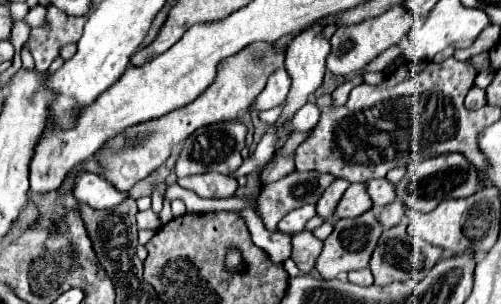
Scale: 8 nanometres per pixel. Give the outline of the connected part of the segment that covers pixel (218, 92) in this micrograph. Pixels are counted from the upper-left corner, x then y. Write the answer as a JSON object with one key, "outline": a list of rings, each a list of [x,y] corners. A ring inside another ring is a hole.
{"outline":[[[256,42],[250,44],[248,48],[240,50],[236,56],[228,56],[218,64],[218,74],[216,80],[212,82],[210,88],[202,96],[198,96],[192,104],[174,110],[158,120],[150,120],[144,124],[138,124],[136,128],[128,128],[128,132],[122,132],[116,136],[116,140],[110,140],[96,156],[96,160],[106,166],[104,178],[116,184],[120,190],[130,190],[138,180],[146,178],[152,170],[156,170],[172,152],[172,146],[184,142],[192,132],[198,128],[216,124],[216,122],[226,122],[226,120],[236,120],[238,114],[248,112],[250,106],[254,104],[256,96],[264,90],[264,84],[268,76],[284,66],[286,51],[276,52],[274,44],[268,42]]]}

